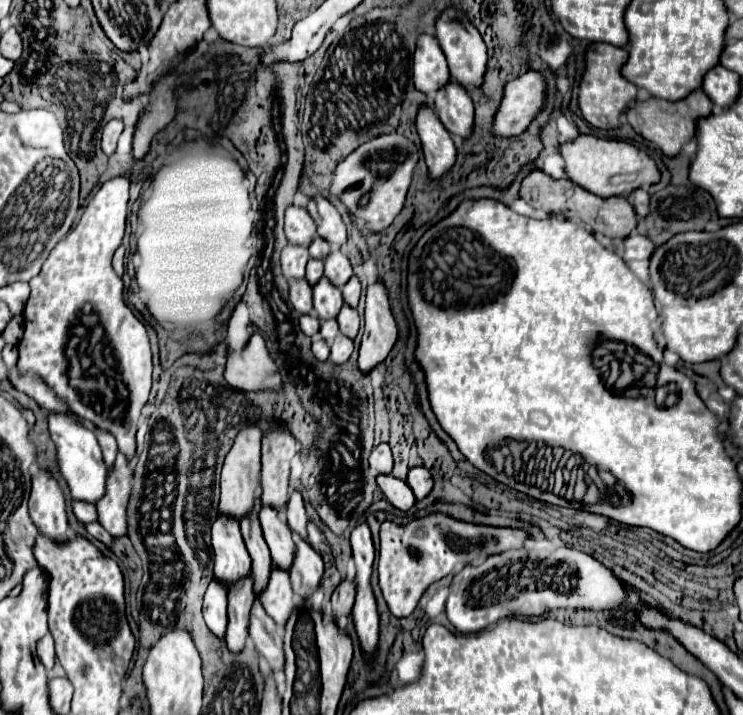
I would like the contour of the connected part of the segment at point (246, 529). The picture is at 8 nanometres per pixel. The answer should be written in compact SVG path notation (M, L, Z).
M260 499L256 501L256 509L252 511L250 517L244 517L240 527L242 527L242 537L248 547L248 553L252 557L252 575L254 575L254 591L256 599L260 597L260 591L268 585L268 575L272 573L272 561L270 561L270 551L264 541L260 523L258 523L258 511L260 511Z

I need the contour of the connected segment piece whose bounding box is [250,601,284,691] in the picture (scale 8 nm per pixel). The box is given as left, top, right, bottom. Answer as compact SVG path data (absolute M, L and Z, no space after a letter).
M256 601L250 615L250 639L256 645L260 657L266 659L270 671L276 677L278 689L284 689L284 631L266 615L264 607Z

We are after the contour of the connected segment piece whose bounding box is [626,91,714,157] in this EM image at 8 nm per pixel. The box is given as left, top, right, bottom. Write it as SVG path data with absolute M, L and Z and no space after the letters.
M694 91L692 95L688 95L682 101L662 101L662 99L652 99L652 101L642 101L638 99L626 113L628 123L634 127L634 131L638 135L642 135L644 139L656 143L664 155L668 157L676 157L682 147L694 139L696 135L696 119L700 119L700 115L712 115L712 107L714 103L710 101L710 97L704 91Z

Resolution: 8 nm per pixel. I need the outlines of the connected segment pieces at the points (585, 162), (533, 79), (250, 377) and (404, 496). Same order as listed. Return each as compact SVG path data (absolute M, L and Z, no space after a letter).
M580 135L574 143L562 143L560 153L566 161L566 175L586 191L598 197L628 197L642 185L654 185L660 181L660 171L650 155L624 141L608 141L592 135Z
M528 71L518 79L510 81L504 89L500 111L494 117L492 133L500 137L524 133L544 107L546 87L548 81L538 71Z
M260 333L252 335L240 353L228 353L226 381L242 391L282 391L282 375Z
M378 475L378 487L382 489L384 497L400 511L408 511L416 503L412 489L402 479L396 479L392 475Z

